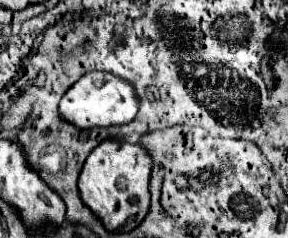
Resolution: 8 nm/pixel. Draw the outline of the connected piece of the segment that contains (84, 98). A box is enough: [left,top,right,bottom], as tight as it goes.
[59,71,139,129]

